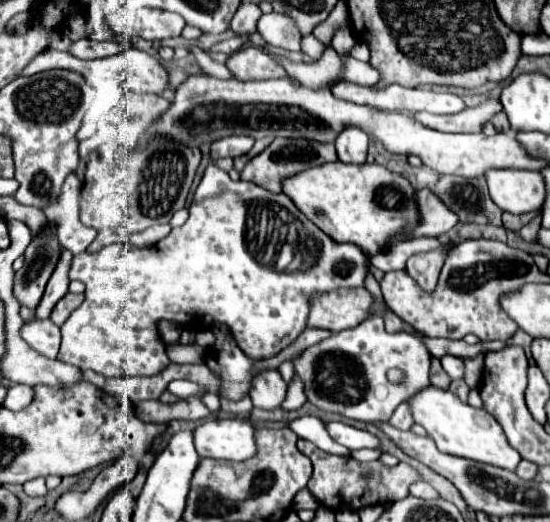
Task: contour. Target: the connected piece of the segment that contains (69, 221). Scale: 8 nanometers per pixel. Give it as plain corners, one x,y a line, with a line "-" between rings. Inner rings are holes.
70,174
62,184
58,198
42,208
42,212
48,218
56,220
60,244
68,248
72,254
84,252
96,238
96,230
84,226
78,218
78,194
80,182
74,174

